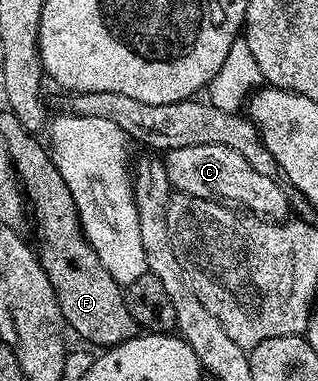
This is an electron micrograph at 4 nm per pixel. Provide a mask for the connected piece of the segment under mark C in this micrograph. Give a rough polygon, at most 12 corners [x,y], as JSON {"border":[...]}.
{"border":[[175,147],[177,193],[232,203],[277,223],[290,194],[231,147]]}

